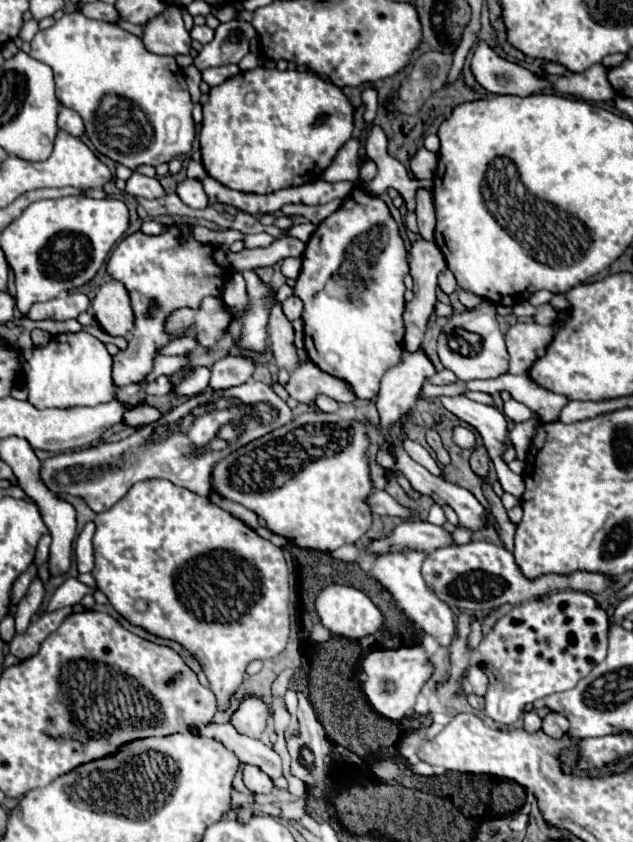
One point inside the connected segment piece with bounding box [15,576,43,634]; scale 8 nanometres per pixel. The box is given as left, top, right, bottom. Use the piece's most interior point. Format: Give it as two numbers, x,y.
31,601

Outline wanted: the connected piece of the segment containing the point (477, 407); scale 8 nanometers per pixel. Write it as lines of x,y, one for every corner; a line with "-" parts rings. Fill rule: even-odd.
459,394
459,396
439,396
439,402
453,416
457,416
461,422
469,424
471,428
475,428
481,434
483,444
485,444
485,448
487,448
493,464
495,464
497,476
499,476
499,468
503,468
501,452
505,450
505,440
509,440
505,416
497,408
473,402
473,400
465,398
463,394

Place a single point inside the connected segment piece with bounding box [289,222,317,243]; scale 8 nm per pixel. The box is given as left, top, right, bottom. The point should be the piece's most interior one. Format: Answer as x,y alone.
304,231

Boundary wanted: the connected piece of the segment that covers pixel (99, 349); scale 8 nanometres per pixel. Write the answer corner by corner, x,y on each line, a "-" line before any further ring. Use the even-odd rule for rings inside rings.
67,332
51,336
45,346
33,348
25,368
29,402
35,408
71,408
97,406
115,398
111,378
111,354
105,344
87,332

